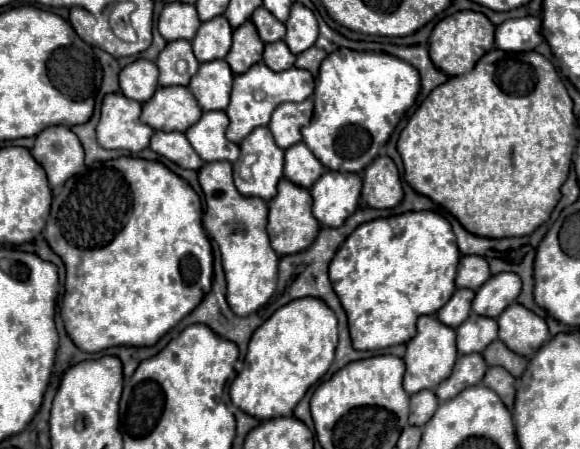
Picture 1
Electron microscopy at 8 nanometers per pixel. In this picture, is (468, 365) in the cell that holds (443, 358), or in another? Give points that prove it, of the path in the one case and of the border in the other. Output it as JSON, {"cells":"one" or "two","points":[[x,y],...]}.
{"cells":"two","points":[[434,390],[443,380],[449,378],[450,373],[452,373],[454,365],[456,364],[458,355]]}

